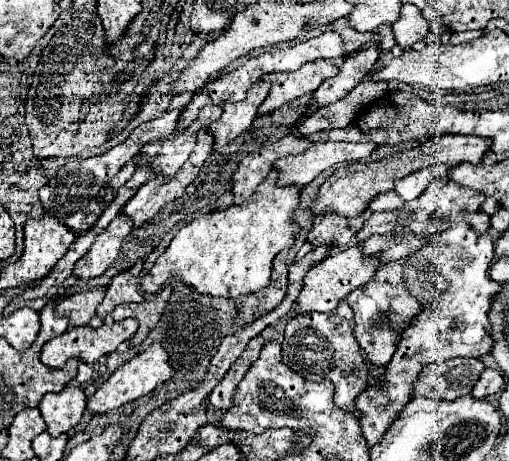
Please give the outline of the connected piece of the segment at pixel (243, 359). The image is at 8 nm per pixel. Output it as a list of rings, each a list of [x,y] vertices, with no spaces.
[[[255,336],[251,338],[251,342],[247,344],[243,356],[239,356],[235,360],[235,364],[229,368],[229,372],[225,374],[225,378],[213,388],[213,392],[209,394],[209,402],[213,408],[217,410],[227,410],[231,406],[231,400],[233,400],[233,392],[239,384],[239,380],[245,376],[247,368],[255,362],[255,358],[259,356],[259,350],[261,346],[265,344],[265,340],[261,336]]]

